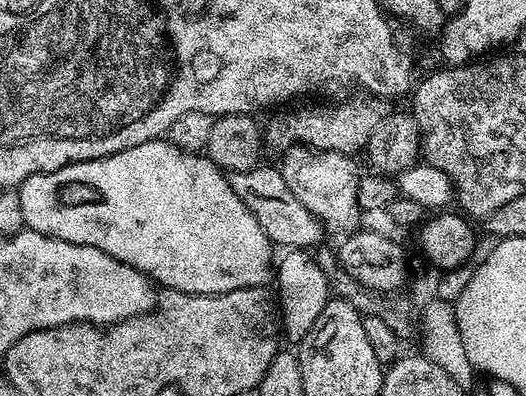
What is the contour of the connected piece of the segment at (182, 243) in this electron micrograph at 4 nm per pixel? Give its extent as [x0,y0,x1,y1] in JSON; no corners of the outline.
[21,140,275,294]

